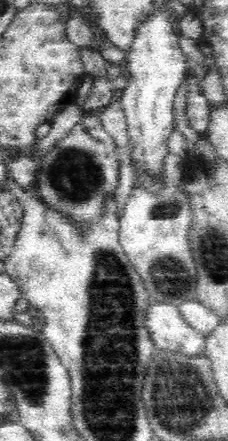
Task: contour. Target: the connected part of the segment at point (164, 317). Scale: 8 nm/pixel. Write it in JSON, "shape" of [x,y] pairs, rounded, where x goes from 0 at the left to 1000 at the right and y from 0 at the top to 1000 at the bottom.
{"shape":[[[658,680],[636,698],[636,746],[684,787],[864,805],[899,794],[904,762],[860,753],[798,719],[789,698]]]}

